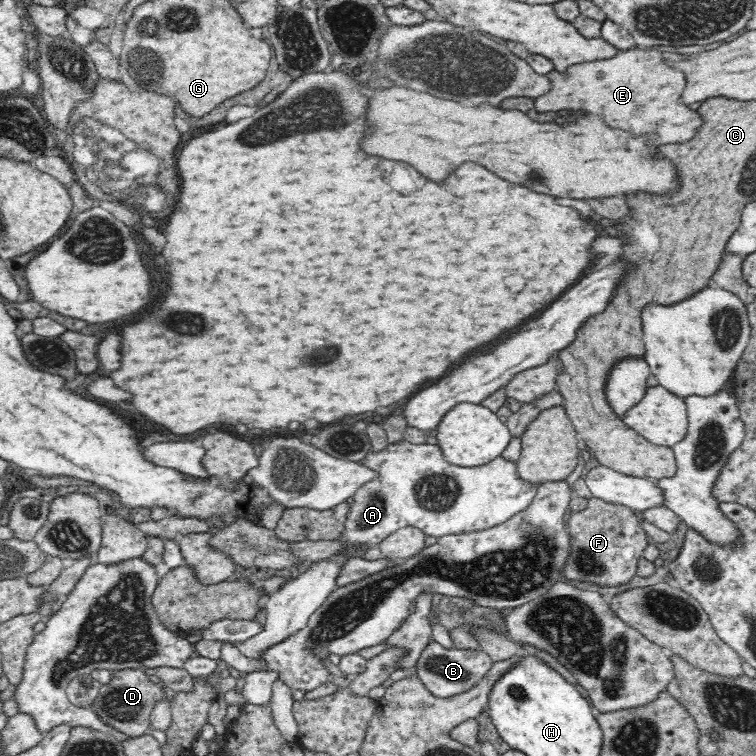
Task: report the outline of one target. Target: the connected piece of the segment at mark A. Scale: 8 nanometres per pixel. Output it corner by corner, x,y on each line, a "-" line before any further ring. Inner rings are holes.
402,440
394,444
390,443
380,452
370,451
368,456
363,458
362,463
370,467
372,470
377,470
379,473
373,481
370,481
368,484
358,489
357,493
354,494
350,502
350,512
349,518
346,519
345,532
342,533
339,540
345,540
345,542
367,542
370,546
378,546
379,542
382,542
387,536
390,536
393,532
396,532
398,529
405,526
421,528
427,536
434,536
437,539
448,534
460,534
460,532
463,532
464,530
484,530
484,528
496,526
498,523
506,522
506,519
514,516
517,512
524,510
526,506
530,506
530,503
534,500
535,491
537,488
537,485
523,484
522,481
518,480
518,475
516,475
516,462
509,461
500,456
495,458
492,462
482,466
461,467
450,464
444,458
442,449
438,444
414,444
409,443
406,440

